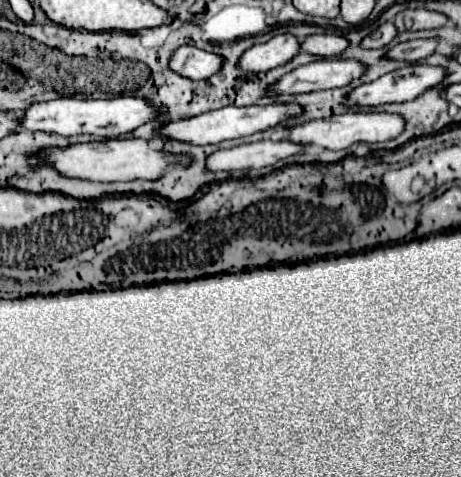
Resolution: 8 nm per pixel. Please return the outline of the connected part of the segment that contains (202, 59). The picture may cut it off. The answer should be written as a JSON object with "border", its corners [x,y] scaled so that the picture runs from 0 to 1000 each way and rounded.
{"border":[[[393,96],[375,113],[367,138],[371,138],[371,147],[388,151],[401,164],[445,168],[445,164],[471,155],[471,147],[479,147],[479,122],[471,122],[471,113],[432,105],[427,96]]]}

